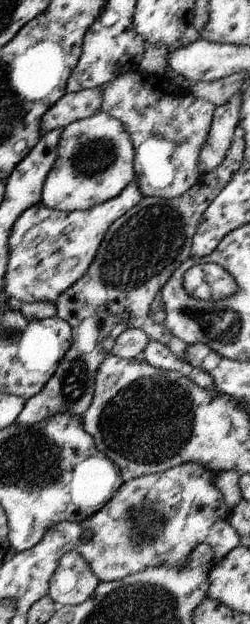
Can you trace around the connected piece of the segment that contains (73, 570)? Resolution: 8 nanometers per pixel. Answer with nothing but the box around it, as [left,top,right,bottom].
[48,552,100,607]

